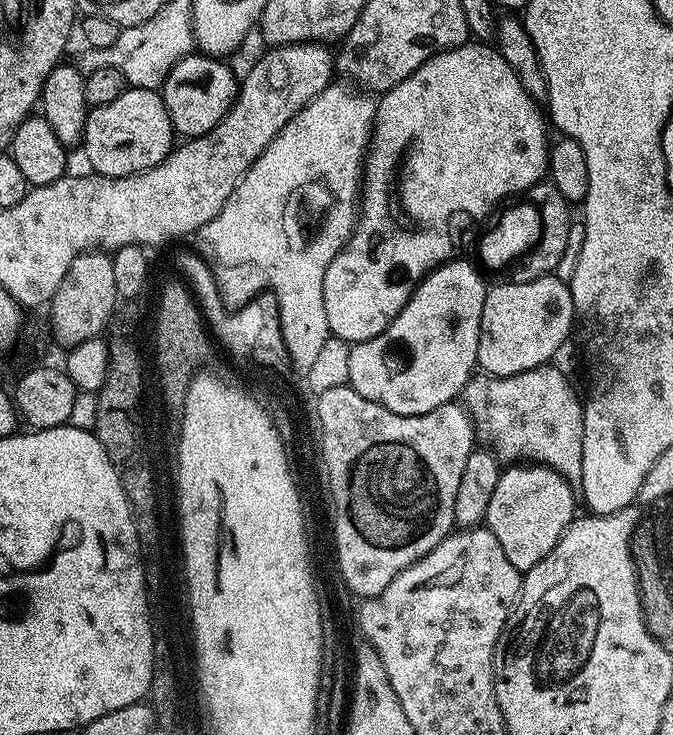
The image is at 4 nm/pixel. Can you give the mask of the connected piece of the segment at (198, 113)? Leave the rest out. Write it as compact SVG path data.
M183 56L164 79L164 110L170 114L172 131L177 137L191 138L214 130L214 126L218 126L218 122L236 101L238 76L224 64L227 63L215 56Z

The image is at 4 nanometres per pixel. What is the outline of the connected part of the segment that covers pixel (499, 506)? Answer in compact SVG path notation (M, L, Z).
M520 462L501 471L484 518L494 538L498 538L506 558L510 558L510 566L522 574L529 572L550 554L550 550L554 550L554 546L558 546L562 534L577 515L578 496L574 488L572 493L572 488L566 477L547 464Z

